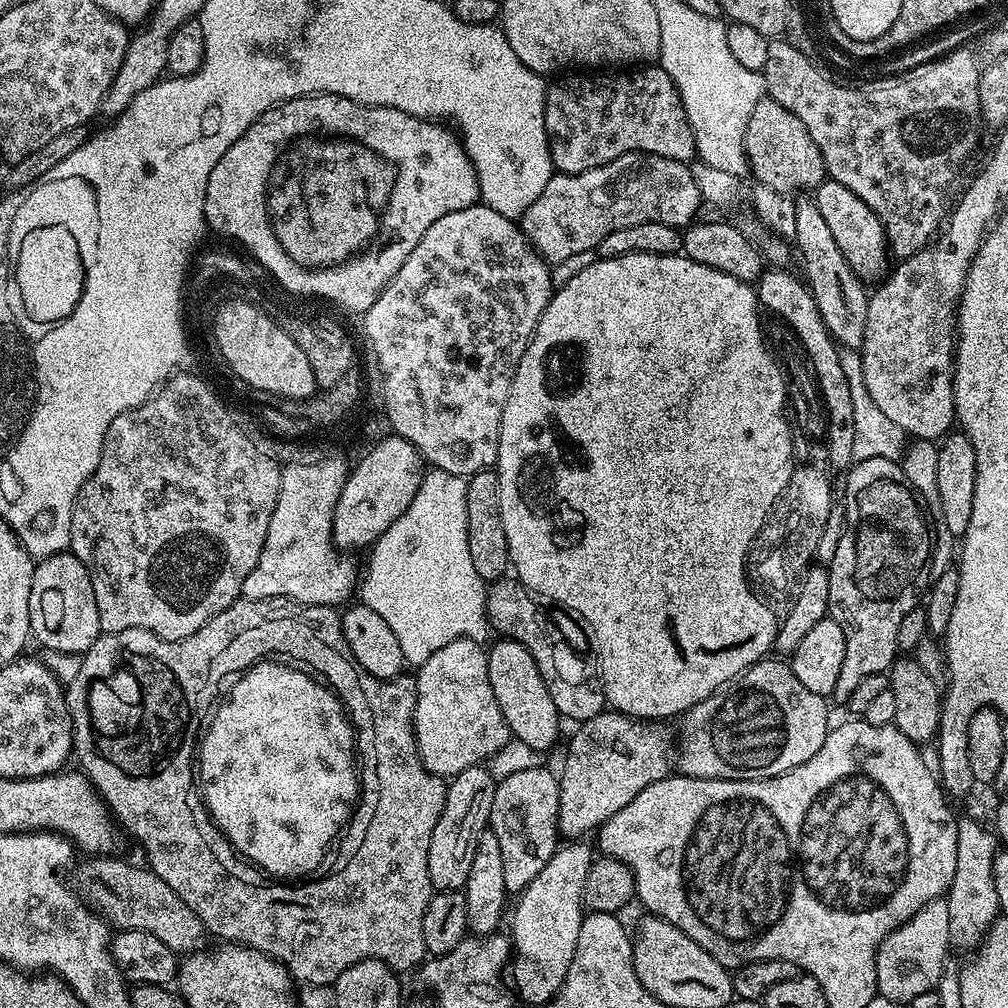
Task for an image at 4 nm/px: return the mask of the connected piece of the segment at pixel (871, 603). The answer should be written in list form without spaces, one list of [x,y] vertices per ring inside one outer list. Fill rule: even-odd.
[[[866,458],[855,461],[847,469],[848,477],[842,480],[844,486],[844,533],[842,542],[838,542],[838,550],[834,550],[834,558],[831,564],[827,565],[828,577],[830,578],[830,603],[828,604],[828,616],[838,626],[842,626],[842,634],[846,634],[846,658],[842,661],[842,670],[838,673],[838,683],[835,684],[831,699],[837,700],[840,706],[847,705],[850,694],[854,694],[854,689],[861,684],[864,679],[870,678],[870,674],[879,672],[887,673],[892,667],[892,661],[897,659],[898,649],[898,625],[902,622],[902,617],[909,610],[914,610],[921,603],[922,597],[929,591],[930,587],[930,564],[933,545],[933,525],[930,523],[929,515],[915,490],[910,486],[906,474],[900,469],[899,463],[886,458]]]

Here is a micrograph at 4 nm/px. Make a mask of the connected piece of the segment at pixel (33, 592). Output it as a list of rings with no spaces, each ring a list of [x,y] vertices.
[[[70,550],[53,556],[43,557],[36,564],[34,582],[30,586],[30,626],[35,643],[45,644],[48,652],[79,652],[88,651],[88,647],[102,635],[98,618],[98,602],[88,567]]]

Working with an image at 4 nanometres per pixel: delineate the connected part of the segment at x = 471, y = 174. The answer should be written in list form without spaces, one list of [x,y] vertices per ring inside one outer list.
[[[317,94],[299,96],[268,108],[266,114],[259,116],[250,126],[250,130],[246,130],[246,134],[242,134],[242,138],[238,138],[238,142],[234,142],[234,146],[230,146],[230,150],[226,150],[222,158],[218,158],[218,166],[210,170],[210,182],[206,182],[204,218],[211,231],[213,228],[220,236],[233,236],[241,244],[239,247],[262,265],[265,273],[281,289],[285,288],[285,293],[293,292],[296,295],[293,297],[296,298],[321,296],[322,299],[333,300],[356,314],[363,314],[367,308],[374,306],[378,294],[391,282],[394,274],[402,270],[402,262],[410,258],[410,250],[418,246],[418,238],[422,238],[422,234],[426,234],[426,230],[430,230],[430,226],[434,226],[434,222],[438,222],[442,214],[465,210],[479,200],[480,183],[476,171],[459,135],[451,127],[424,120],[420,116],[411,116],[397,108],[372,108],[369,104],[359,104],[344,96]]]

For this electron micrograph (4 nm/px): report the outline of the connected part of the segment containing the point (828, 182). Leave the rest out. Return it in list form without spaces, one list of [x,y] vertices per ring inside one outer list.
[[[831,178],[824,179],[815,188],[814,199],[822,219],[834,233],[834,242],[838,242],[838,250],[842,250],[852,273],[865,282],[883,281],[890,268],[890,249],[882,222],[874,214],[874,210],[870,210],[870,206],[866,206],[866,202],[858,198],[858,194],[846,190],[846,186]]]

